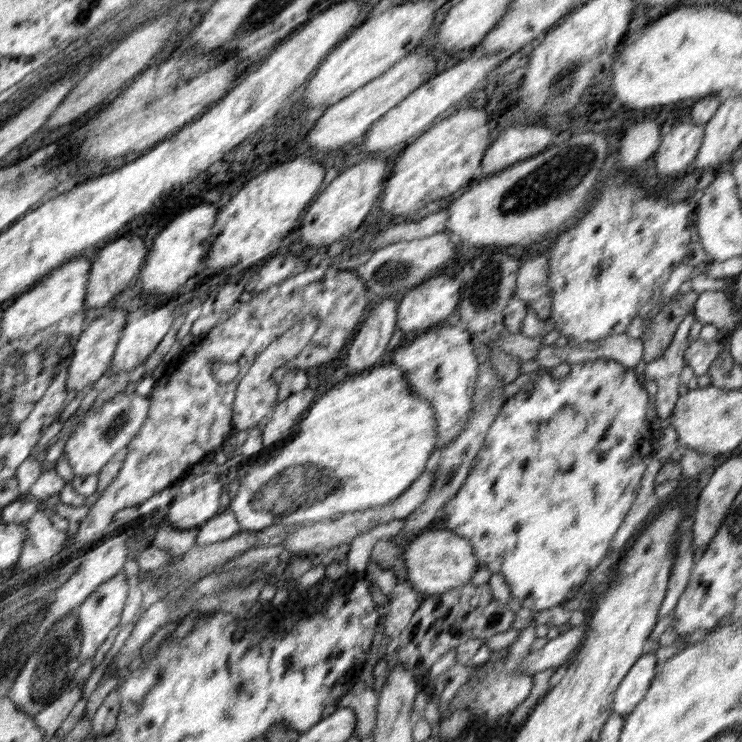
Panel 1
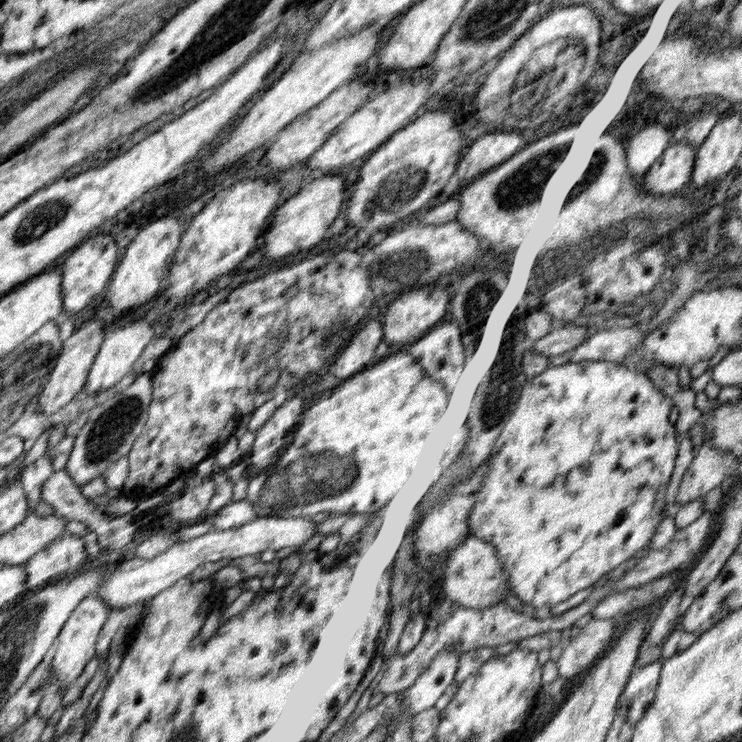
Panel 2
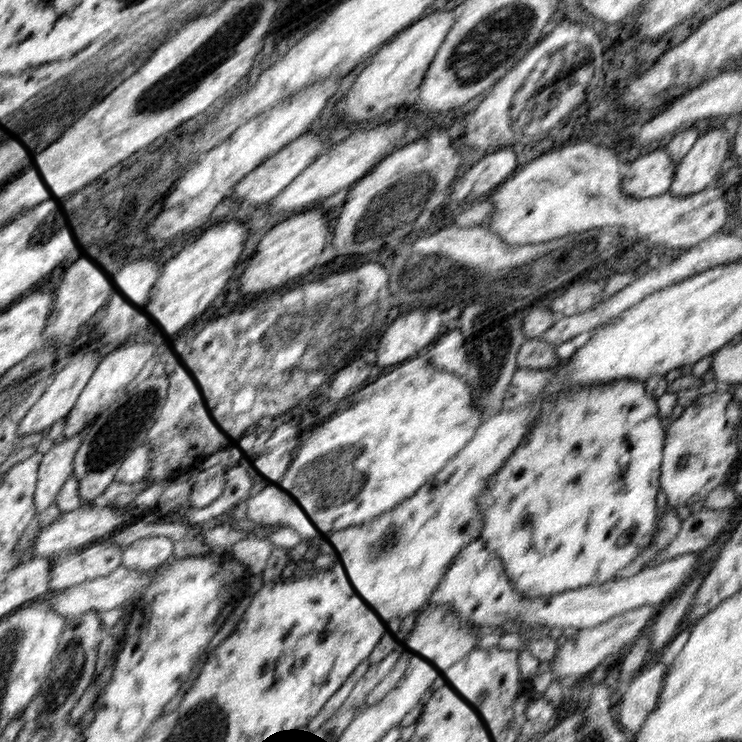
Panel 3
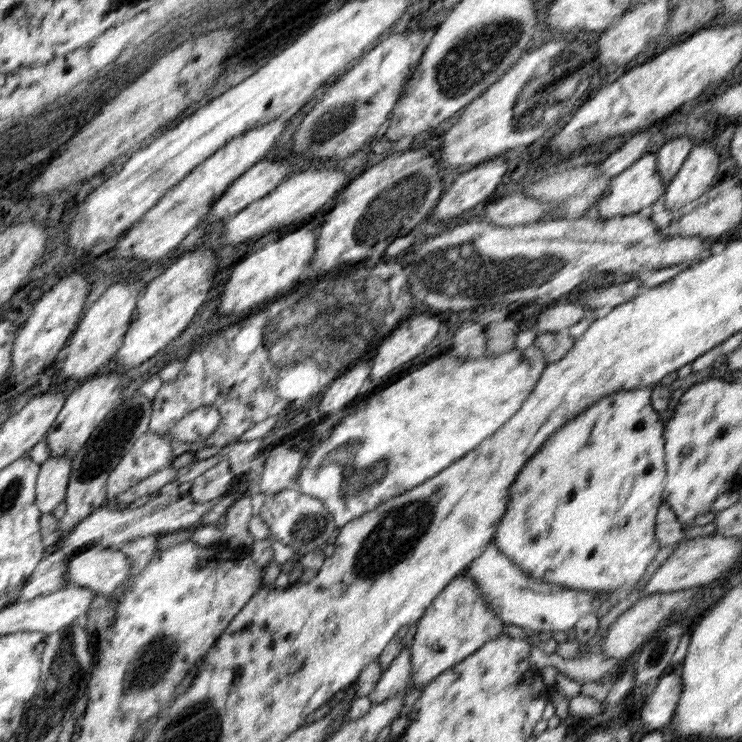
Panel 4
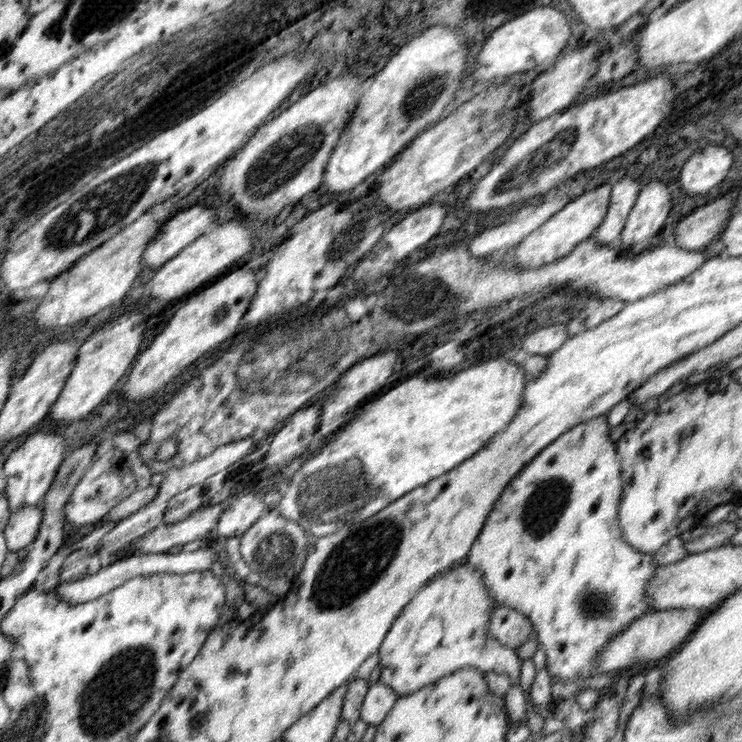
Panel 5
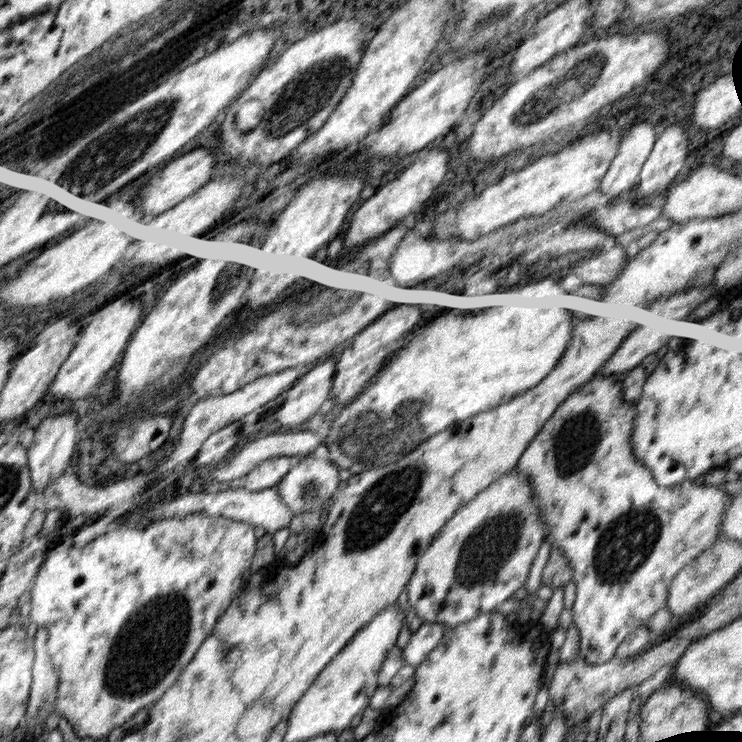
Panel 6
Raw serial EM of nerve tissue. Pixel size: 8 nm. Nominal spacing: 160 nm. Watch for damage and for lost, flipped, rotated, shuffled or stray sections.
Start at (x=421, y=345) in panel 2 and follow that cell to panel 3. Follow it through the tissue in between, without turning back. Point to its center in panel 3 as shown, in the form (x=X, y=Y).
(x=449, y=354)

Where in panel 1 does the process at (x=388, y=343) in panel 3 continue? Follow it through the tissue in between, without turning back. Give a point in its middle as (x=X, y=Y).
(x=431, y=303)

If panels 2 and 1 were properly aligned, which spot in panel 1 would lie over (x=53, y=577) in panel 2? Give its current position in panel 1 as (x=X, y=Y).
(x=55, y=578)

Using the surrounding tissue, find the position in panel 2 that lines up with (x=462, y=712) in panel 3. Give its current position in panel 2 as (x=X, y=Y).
(x=464, y=726)

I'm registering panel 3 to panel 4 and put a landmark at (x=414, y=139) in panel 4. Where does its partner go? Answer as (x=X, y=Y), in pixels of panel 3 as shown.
(x=411, y=141)

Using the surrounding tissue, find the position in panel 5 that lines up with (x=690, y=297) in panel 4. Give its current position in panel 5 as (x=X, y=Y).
(x=653, y=321)

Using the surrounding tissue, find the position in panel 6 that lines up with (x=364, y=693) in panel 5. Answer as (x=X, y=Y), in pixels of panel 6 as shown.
(x=396, y=640)

